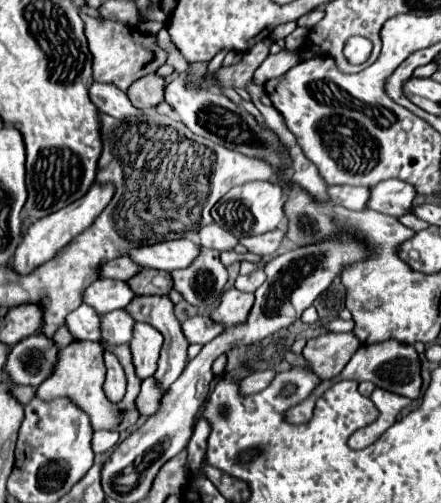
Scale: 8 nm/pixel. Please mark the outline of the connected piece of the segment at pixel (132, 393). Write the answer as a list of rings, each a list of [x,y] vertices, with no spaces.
[[[73,341],[69,343],[65,349],[59,351],[57,363],[53,373],[47,377],[47,381],[43,381],[37,389],[37,395],[43,399],[55,399],[59,395],[67,395],[71,397],[85,413],[89,413],[91,417],[91,425],[95,431],[99,429],[109,429],[109,431],[123,431],[129,429],[137,423],[139,419],[139,409],[137,409],[137,395],[139,395],[139,387],[141,387],[141,379],[135,375],[135,367],[131,361],[131,353],[129,353],[129,345],[119,345],[119,349],[115,349],[115,355],[119,357],[121,365],[125,367],[125,375],[127,375],[127,395],[123,399],[123,403],[111,403],[105,393],[103,393],[103,383],[105,383],[105,363],[103,363],[103,351],[93,347],[99,343],[93,341]]]

